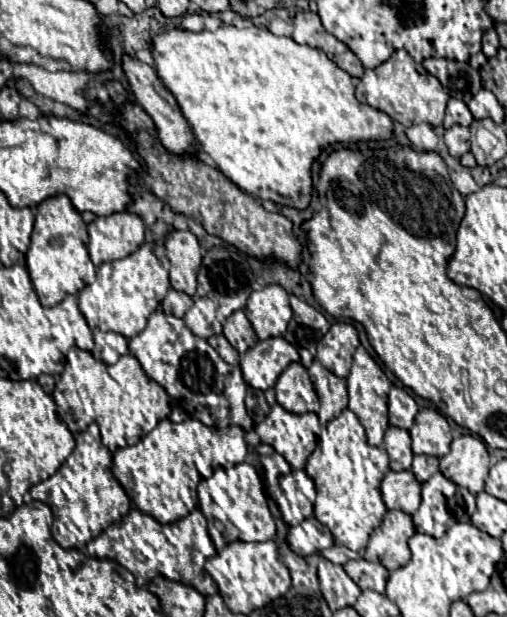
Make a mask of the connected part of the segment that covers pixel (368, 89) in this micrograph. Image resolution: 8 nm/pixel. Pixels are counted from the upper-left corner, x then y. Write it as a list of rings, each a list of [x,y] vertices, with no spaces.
[[[397,50],[381,66],[373,70],[365,70],[365,76],[357,84],[357,100],[389,114],[395,122],[403,126],[413,126],[419,122],[441,126],[449,94],[445,92],[445,88],[435,76],[431,76],[421,64],[417,64],[409,56],[407,50]]]

